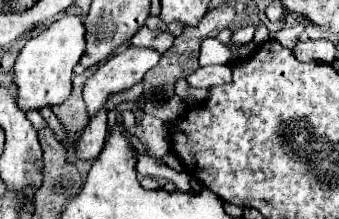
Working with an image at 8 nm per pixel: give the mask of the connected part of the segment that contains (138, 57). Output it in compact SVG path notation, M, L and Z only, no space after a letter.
M128 46L124 52L108 58L84 86L84 100L88 114L100 110L108 100L108 94L128 90L144 78L144 74L154 68L160 60L160 52L154 48Z

